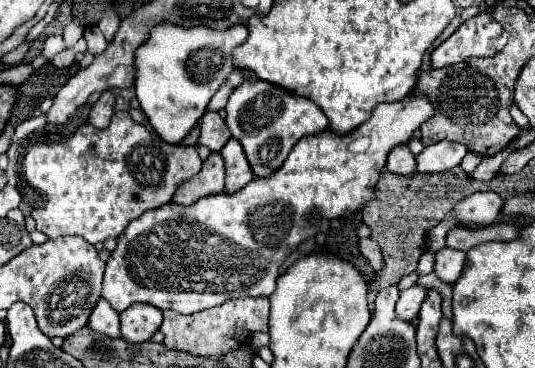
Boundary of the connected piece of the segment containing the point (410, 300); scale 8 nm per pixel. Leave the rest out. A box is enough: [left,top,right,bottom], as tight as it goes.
[396,286,428,322]

